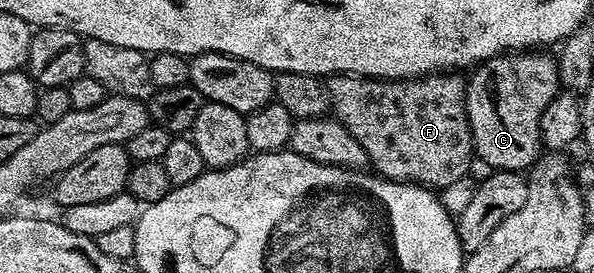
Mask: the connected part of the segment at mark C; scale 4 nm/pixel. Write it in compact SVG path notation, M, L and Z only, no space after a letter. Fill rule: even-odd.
M537 49L520 53L506 53L487 59L468 76L465 88L465 104L467 117L473 134L473 150L476 158L486 163L486 168L495 171L524 172L532 168L543 151L539 121L543 117L543 109L559 94L557 65L552 54L540 55Z

